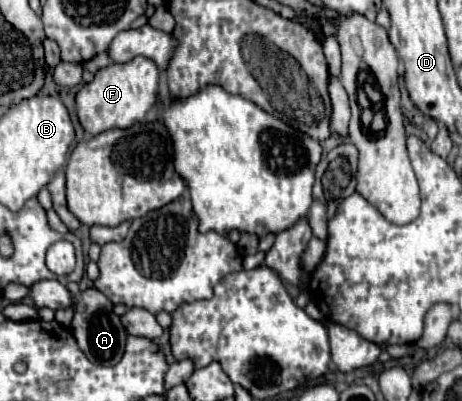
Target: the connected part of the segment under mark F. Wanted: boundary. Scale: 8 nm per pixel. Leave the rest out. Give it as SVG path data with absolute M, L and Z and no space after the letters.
M133 58L125 64L109 64L95 74L95 80L85 84L77 94L77 114L81 126L91 134L101 134L111 128L129 128L133 122L147 122L149 112L157 104L159 68L149 58Z

